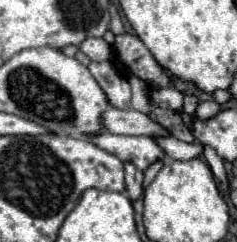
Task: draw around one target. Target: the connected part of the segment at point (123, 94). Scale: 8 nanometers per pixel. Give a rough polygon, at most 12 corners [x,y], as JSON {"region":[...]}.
{"region":[[110,61],[90,63],[90,73],[118,109],[130,107],[130,83]]}

